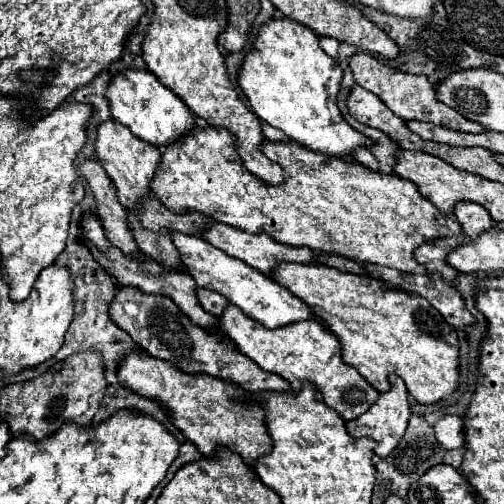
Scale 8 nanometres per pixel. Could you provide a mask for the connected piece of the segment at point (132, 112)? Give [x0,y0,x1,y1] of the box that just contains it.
[105,71,195,147]

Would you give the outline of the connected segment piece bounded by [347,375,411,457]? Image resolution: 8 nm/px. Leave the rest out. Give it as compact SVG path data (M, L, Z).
M391 375L389 381L391 381L391 389L387 393L381 393L377 403L365 415L361 415L353 421L347 421L347 431L351 437L355 437L355 439L373 437L377 441L377 447L375 447L377 457L385 457L397 447L397 443L405 435L405 429L407 429L409 417L411 417L411 405L409 405L409 393L407 393L405 381L397 375Z

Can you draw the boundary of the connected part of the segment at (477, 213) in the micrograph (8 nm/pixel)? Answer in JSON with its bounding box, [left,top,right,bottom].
[455,203,493,240]

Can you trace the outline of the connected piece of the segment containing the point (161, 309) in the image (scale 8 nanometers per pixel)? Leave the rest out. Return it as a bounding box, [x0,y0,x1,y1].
[109,287,291,393]

